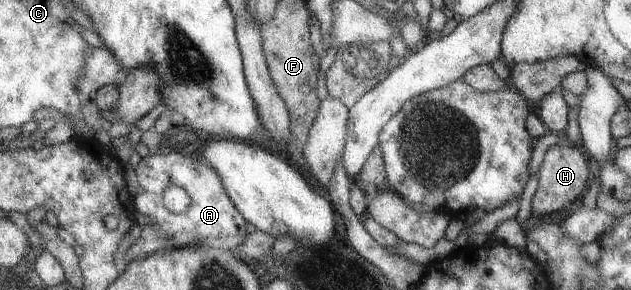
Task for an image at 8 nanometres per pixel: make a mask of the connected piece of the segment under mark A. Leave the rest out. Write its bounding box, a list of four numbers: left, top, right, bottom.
[135,152,247,239]

